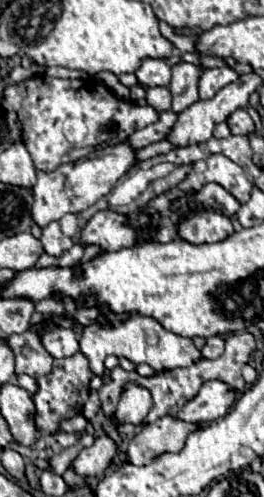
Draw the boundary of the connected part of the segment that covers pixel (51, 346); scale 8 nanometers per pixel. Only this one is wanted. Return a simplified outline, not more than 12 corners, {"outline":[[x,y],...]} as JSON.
{"outline":[[56,327],[42,337],[42,345],[56,359],[80,351],[72,329]]}

